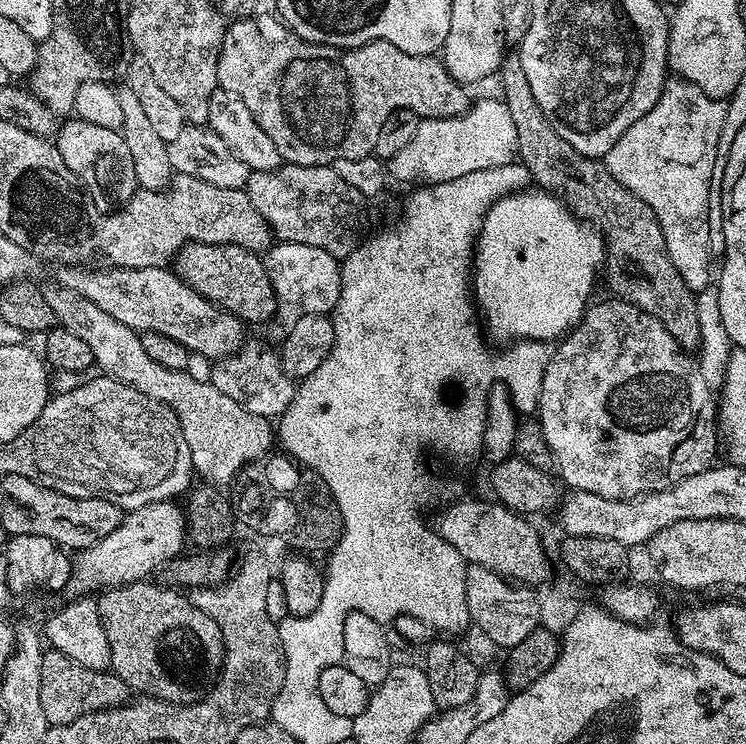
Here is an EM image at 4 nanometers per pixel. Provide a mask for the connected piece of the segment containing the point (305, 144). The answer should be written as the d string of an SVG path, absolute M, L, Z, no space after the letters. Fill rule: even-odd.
M260 12L257 16L244 14L232 21L232 25L229 26L226 38L220 47L216 83L223 91L238 94L238 98L242 98L242 102L246 102L250 114L254 114L254 122L258 122L258 126L262 126L262 130L266 130L266 135L274 142L274 146L278 146L278 154L284 164L297 164L298 166L326 164L332 166L342 158L371 156L374 153L374 142L378 142L378 133L382 130L382 122L386 122L386 118L390 118L390 114L394 114L398 110L410 110L425 120L441 120L451 116L461 116L470 107L469 89L460 81L454 79L448 73L448 69L445 68L443 59L437 58L435 55L406 54L406 50L398 50L398 46L394 46L385 40L375 40L357 48L349 48L347 51L343 48L331 48L325 44L312 44L309 40L303 40L297 32L292 31L280 19L279 15L269 12Z

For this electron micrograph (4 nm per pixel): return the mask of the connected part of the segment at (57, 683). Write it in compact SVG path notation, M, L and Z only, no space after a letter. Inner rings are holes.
M45 651L40 671L40 697L42 711L46 713L49 725L69 724L91 712L115 708L116 705L125 703L129 696L128 684L122 682L122 678L118 678L115 672L87 669L60 652Z

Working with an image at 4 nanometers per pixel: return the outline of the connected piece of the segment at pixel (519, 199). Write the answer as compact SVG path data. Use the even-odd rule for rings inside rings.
M535 190L536 192L528 191L510 192L507 196L501 196L484 216L483 222L480 223L480 231L476 237L474 267L470 272L470 292L474 297L475 303L478 305L479 311L480 308L484 311L484 316L488 319L488 328L494 335L505 336L508 342L519 342L522 340L556 342L580 323L580 319L583 318L584 312L593 299L592 287L596 284L596 267L599 264L601 267L605 263L606 245L604 237L591 224L578 219L559 196L543 190Z

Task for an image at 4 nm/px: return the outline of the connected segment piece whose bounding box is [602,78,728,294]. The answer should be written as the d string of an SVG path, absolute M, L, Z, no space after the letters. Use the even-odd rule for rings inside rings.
M672 78L664 85L664 92L658 102L645 116L638 118L602 159L604 165L658 218L658 226L662 226L662 238L666 238L666 250L670 254L670 262L682 274L682 282L690 286L694 293L703 293L702 290L714 280L714 264L712 268L712 252L708 247L712 244L712 216L714 220L714 191L711 188L711 175L714 171L714 160L717 157L718 142L722 134L722 126L726 122L728 105L725 101L715 100L706 95L698 86L688 80Z

